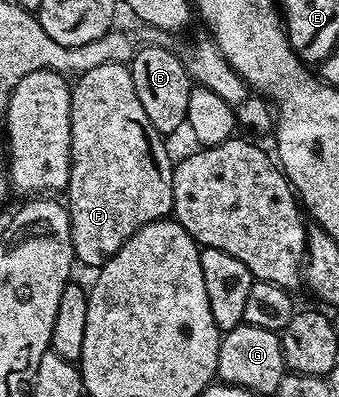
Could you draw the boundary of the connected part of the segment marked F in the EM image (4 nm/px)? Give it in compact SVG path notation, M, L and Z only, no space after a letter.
M106 63L105 65L97 65L97 69L84 71L76 79L79 80L74 80L71 88L71 172L65 192L65 203L66 209L71 215L71 240L73 241L76 260L80 264L84 263L87 267L98 269L103 266L106 259L113 257L113 253L117 253L117 249L121 249L121 245L125 245L125 241L129 237L133 237L133 233L137 233L137 229L141 229L158 219L166 219L172 214L175 168L173 158L171 159L166 145L163 144L166 143L164 136L160 135L157 129L153 129L153 121L149 121L149 117L145 117L145 109L142 107L141 101L137 101L137 89L133 85L133 77L128 64Z

